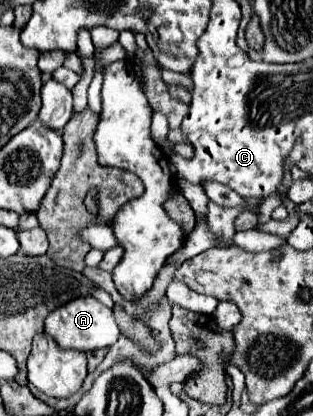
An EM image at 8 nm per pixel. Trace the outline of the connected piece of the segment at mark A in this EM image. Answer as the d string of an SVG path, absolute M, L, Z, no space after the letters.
M82 296L76 300L66 302L62 308L56 308L46 316L46 328L44 328L62 348L74 348L74 350L98 350L98 348L110 348L120 334L120 328L114 320L112 308L104 306L92 296Z

